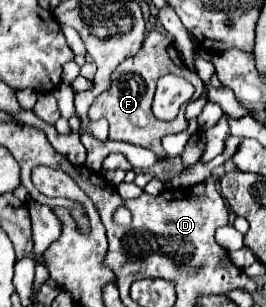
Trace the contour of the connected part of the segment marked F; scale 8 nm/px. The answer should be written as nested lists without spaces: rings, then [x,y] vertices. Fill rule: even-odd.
[[[152,29],[152,31],[146,33],[140,51],[136,55],[128,57],[126,61],[122,61],[116,67],[116,71],[110,75],[110,87],[94,99],[88,117],[106,117],[108,123],[110,123],[110,139],[142,145],[146,149],[152,149],[160,159],[168,159],[168,155],[164,153],[164,149],[160,145],[160,139],[164,135],[168,135],[168,133],[184,131],[188,127],[188,123],[184,119],[184,111],[180,111],[178,117],[172,123],[162,123],[152,113],[152,99],[154,99],[154,91],[156,91],[156,81],[158,81],[158,77],[162,77],[166,73],[184,77],[196,87],[192,101],[202,95],[200,77],[186,69],[186,65],[182,63],[180,55],[176,53],[174,41],[168,35],[160,33],[158,29]]]

